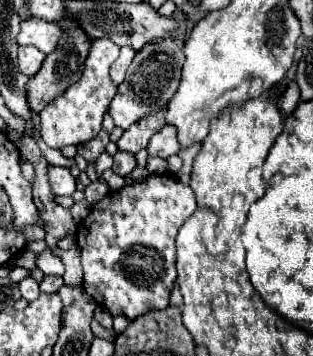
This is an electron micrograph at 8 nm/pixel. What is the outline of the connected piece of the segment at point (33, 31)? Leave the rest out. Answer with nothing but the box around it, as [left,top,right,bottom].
[17,17,63,55]

